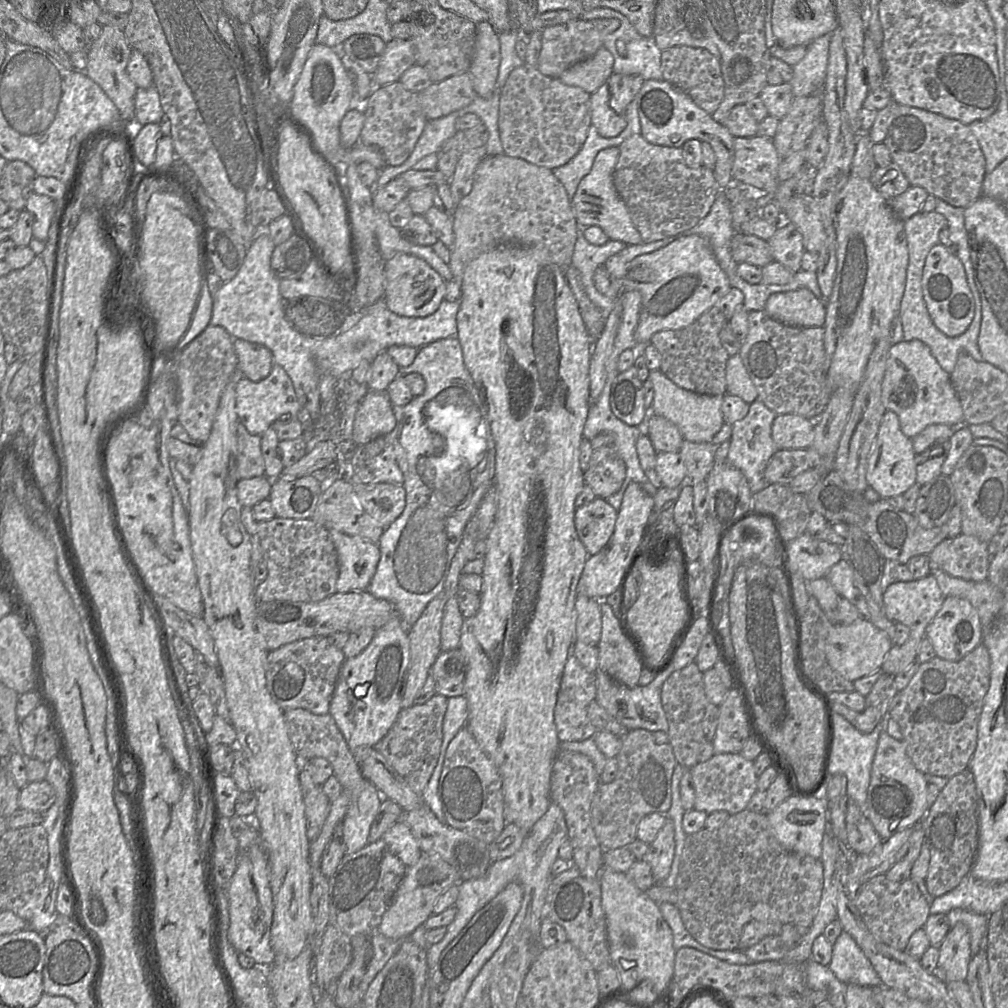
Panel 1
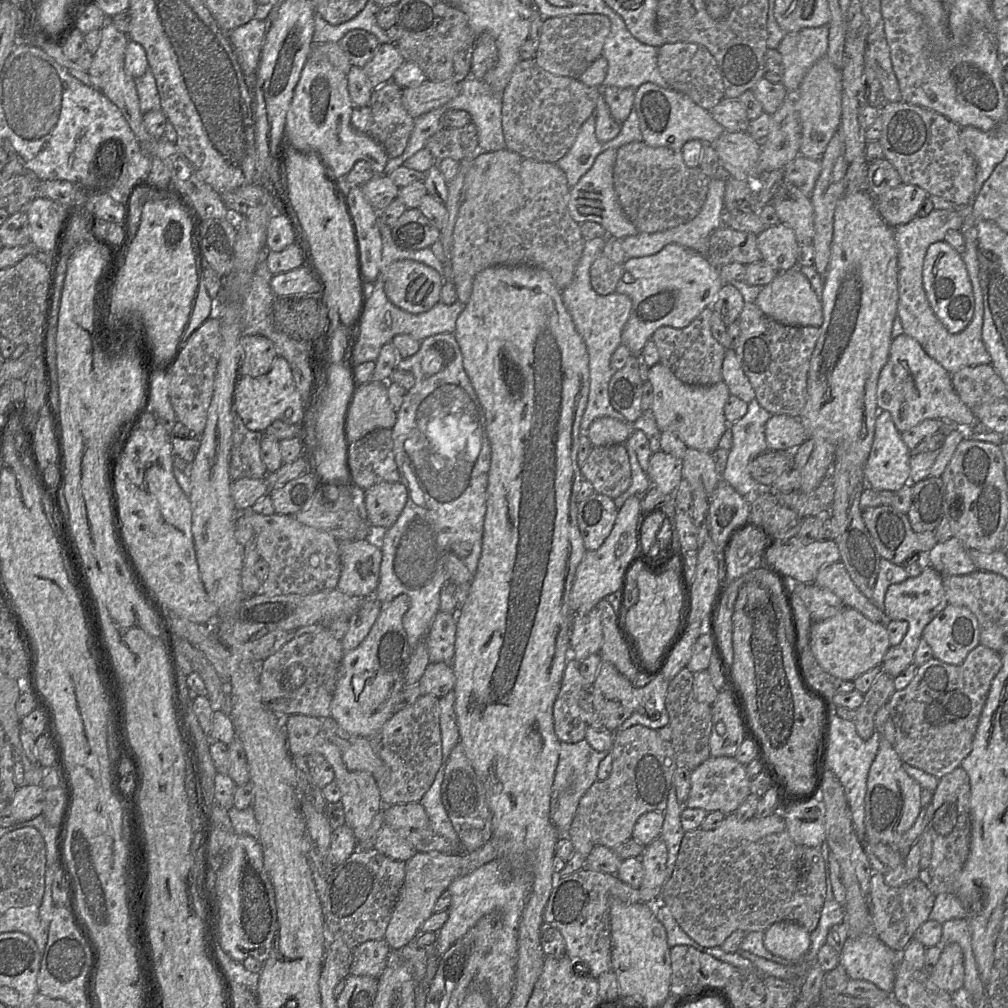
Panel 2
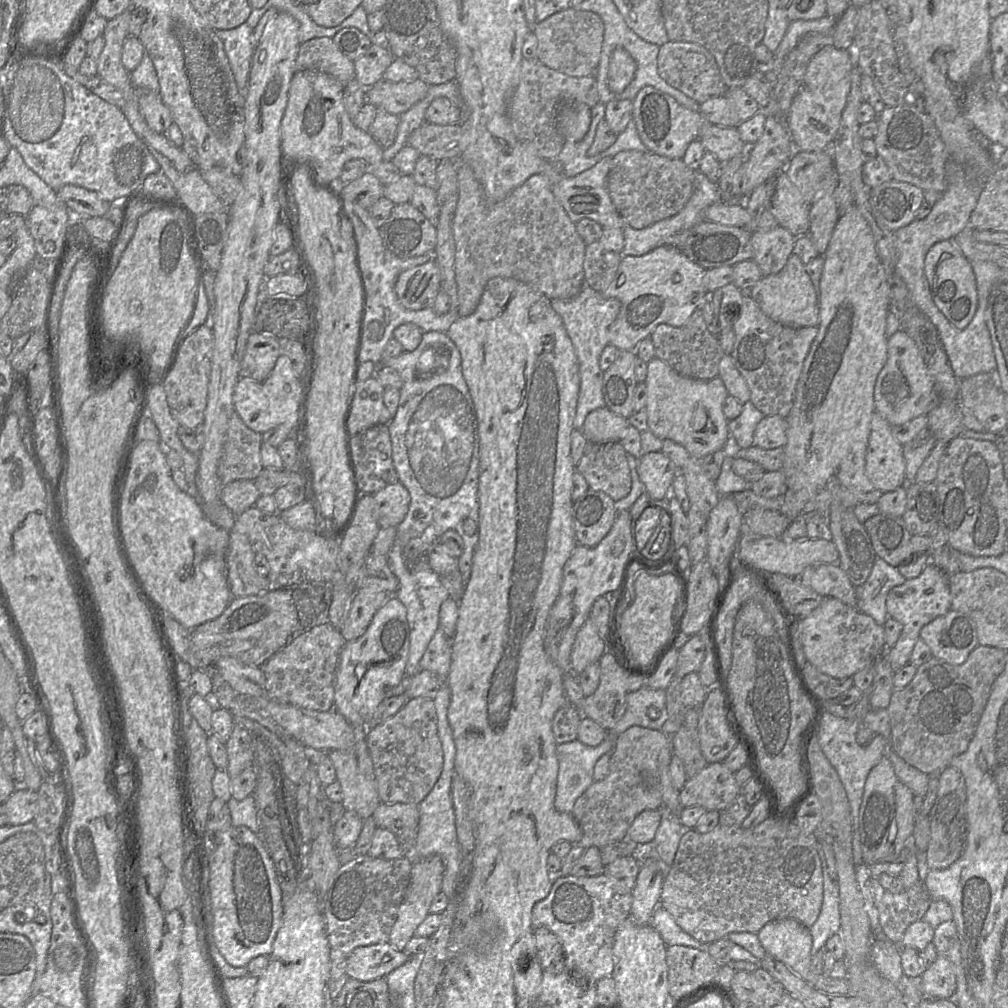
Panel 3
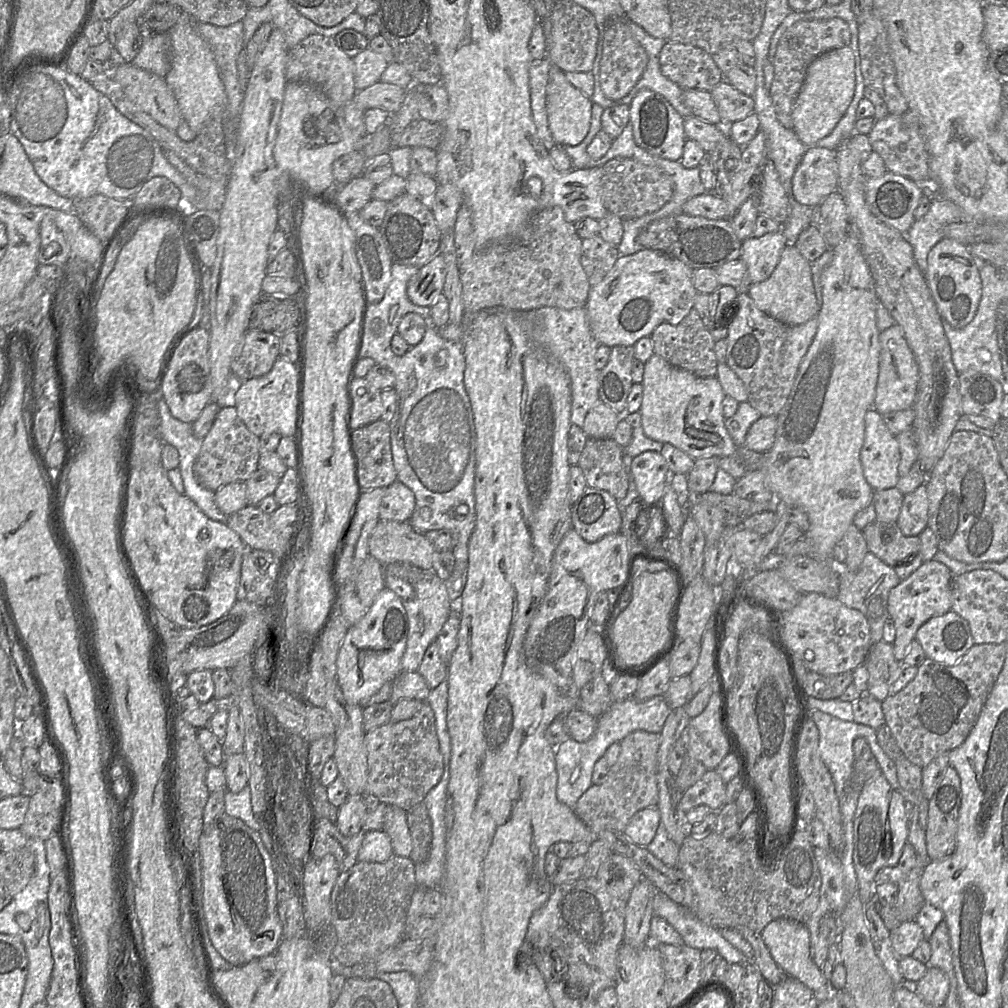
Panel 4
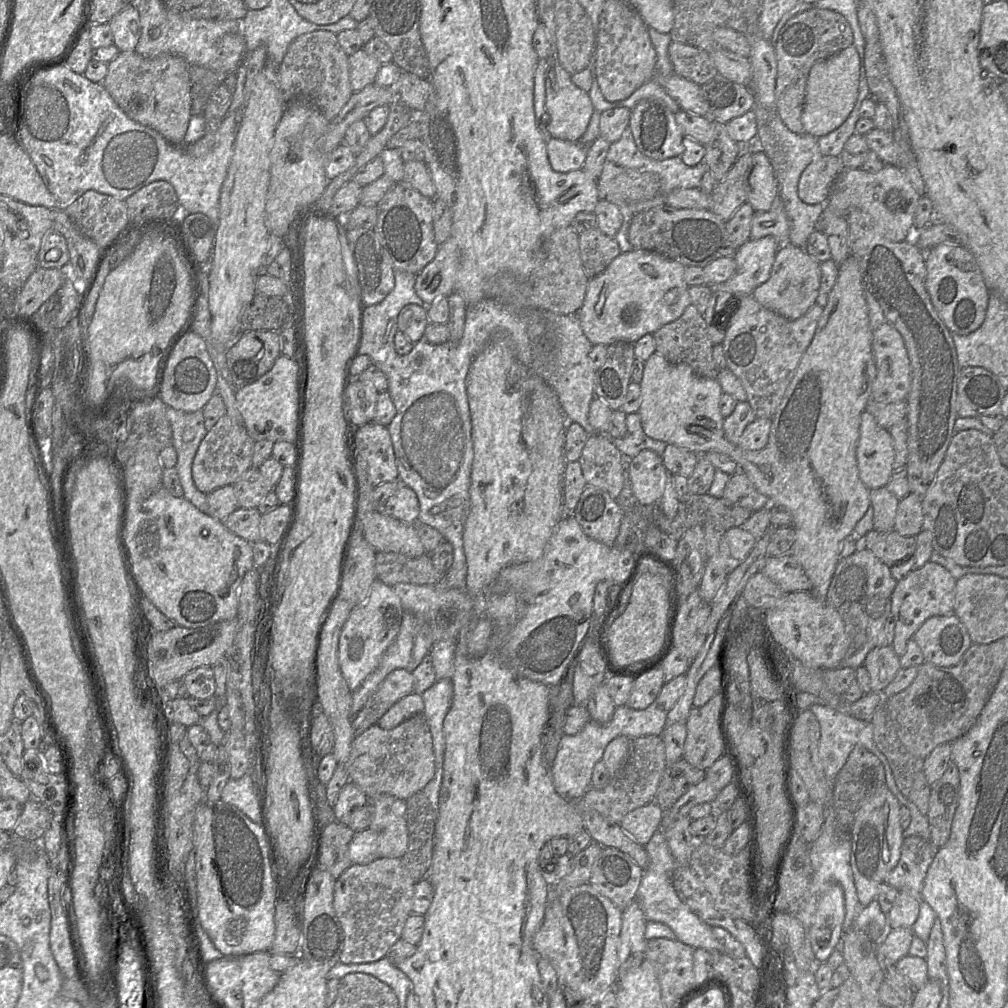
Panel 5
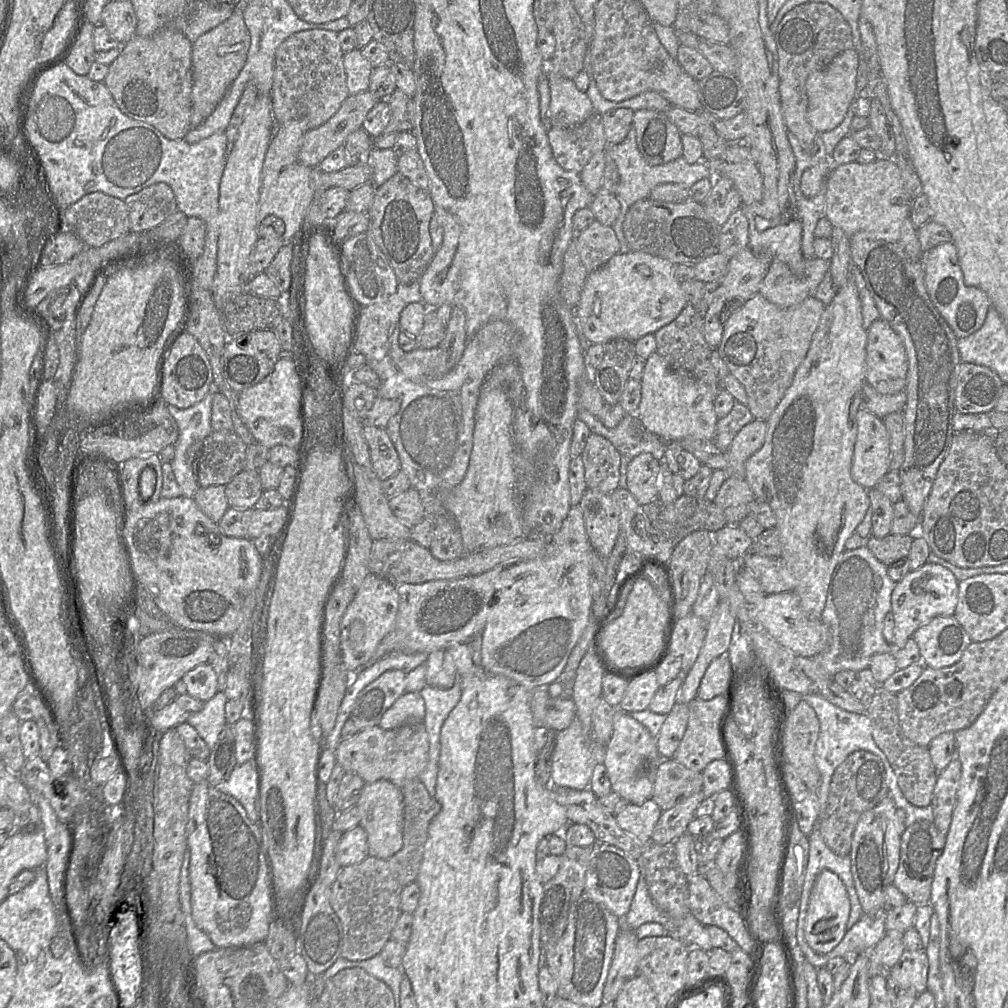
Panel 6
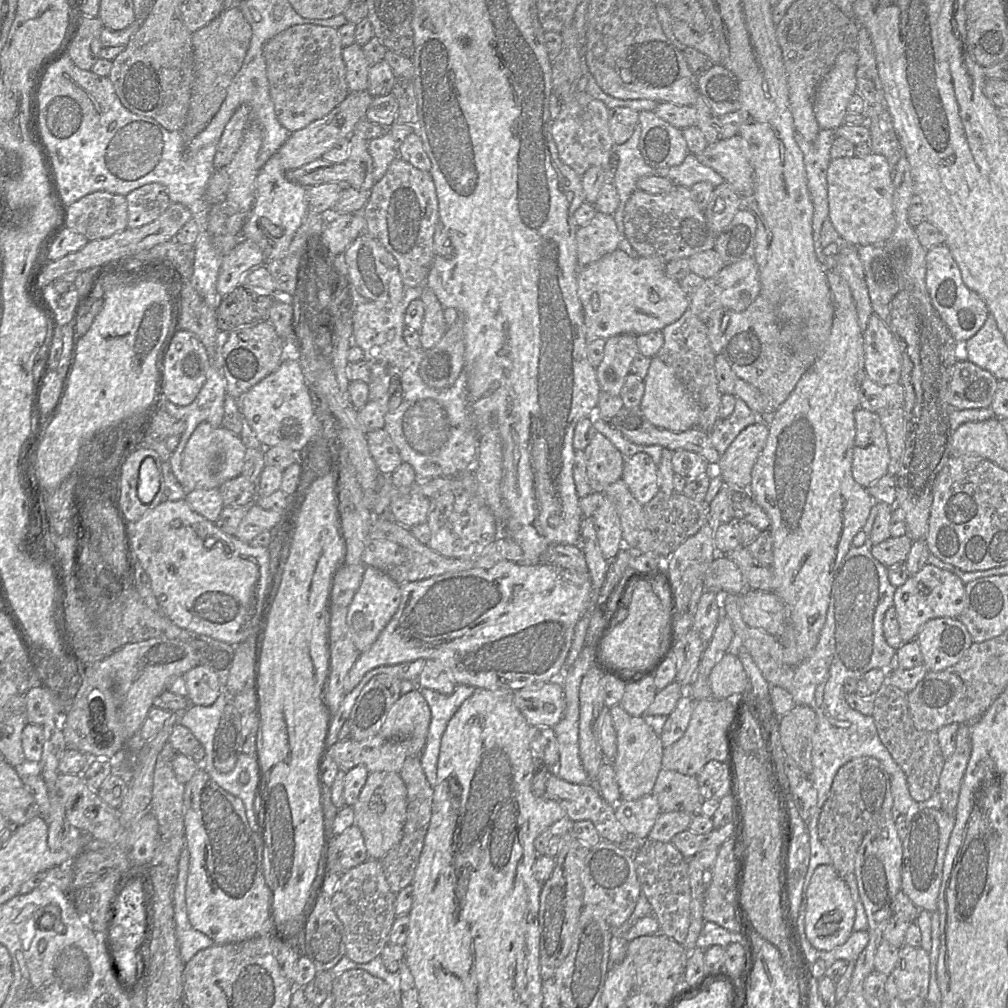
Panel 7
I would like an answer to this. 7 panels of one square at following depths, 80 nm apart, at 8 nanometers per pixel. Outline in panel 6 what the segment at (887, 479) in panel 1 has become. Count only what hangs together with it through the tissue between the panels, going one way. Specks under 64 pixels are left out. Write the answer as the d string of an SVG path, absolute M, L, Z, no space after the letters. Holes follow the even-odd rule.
M859 409L856 421L857 436L852 456L851 476L857 484L869 490L890 471L890 440L881 418Z

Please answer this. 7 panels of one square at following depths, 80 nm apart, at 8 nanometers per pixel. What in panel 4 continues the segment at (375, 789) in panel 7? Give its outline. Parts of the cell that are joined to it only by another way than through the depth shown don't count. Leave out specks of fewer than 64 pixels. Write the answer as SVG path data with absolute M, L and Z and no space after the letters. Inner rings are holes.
M393 805L387 806L383 831L390 838L394 855L409 857L412 851L412 839L407 823L407 811Z

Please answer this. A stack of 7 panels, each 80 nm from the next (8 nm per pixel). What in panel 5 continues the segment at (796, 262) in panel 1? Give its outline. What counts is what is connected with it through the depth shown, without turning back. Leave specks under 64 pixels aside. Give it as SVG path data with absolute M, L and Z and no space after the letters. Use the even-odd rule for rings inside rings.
M766 236L760 239L749 239L737 249L733 257L736 262L735 274L725 282L709 286L713 292L726 291L731 293L734 299L730 299L729 301L739 301L736 297L752 294L756 287L769 279L779 248L780 244L773 236Z

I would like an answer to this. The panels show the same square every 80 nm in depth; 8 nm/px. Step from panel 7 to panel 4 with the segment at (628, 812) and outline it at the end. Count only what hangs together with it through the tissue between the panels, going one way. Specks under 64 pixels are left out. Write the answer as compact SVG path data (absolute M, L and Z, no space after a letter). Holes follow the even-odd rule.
M649 806L636 812L623 832L634 844L647 847L656 834L659 822L660 812L657 806Z

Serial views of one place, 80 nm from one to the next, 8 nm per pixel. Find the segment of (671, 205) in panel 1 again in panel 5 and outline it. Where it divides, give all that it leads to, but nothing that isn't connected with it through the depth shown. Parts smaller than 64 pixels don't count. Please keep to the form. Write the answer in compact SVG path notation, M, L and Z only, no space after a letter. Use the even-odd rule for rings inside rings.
M605 161L598 178L599 200L621 207L651 199L660 193L661 179L652 172L640 172Z

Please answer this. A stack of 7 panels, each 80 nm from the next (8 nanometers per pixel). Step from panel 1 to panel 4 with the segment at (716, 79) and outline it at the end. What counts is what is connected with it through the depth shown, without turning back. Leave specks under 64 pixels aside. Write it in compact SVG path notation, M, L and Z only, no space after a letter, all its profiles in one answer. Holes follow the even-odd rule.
M667 41L659 56L662 74L681 89L710 92L723 80L723 74L703 49Z

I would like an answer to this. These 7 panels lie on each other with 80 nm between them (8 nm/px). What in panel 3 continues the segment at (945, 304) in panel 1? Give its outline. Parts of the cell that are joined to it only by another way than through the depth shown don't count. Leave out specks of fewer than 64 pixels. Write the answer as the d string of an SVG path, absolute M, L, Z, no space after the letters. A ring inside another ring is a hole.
M953 239L934 244L928 251L924 271L933 302L957 329L965 329L973 319L978 305L976 279L971 262L963 255Z

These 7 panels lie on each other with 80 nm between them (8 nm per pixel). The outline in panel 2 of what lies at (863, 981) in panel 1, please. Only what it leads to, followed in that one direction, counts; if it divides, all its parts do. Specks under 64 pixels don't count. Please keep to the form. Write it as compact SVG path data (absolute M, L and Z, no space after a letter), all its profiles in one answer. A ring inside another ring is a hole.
M874 933L848 936L839 955L849 979L866 980L878 988L892 992L895 968L901 960L901 951L885 945Z

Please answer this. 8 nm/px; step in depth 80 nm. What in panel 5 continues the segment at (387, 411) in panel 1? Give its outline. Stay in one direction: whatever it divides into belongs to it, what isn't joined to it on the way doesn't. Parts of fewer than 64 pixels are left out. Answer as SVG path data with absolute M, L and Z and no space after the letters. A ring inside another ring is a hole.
M350 378L345 386L345 413L351 428L374 422L379 392L372 382Z

